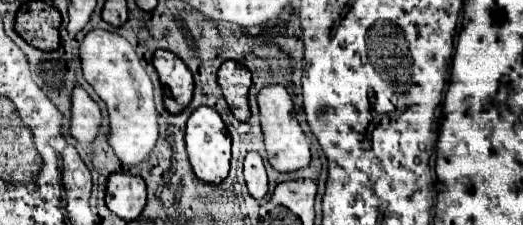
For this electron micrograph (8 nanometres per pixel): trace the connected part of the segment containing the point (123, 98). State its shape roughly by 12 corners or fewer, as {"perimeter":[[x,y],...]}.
{"perimeter":[[91,30],[85,80],[109,110],[109,144],[125,166],[159,138],[153,84],[133,46]]}

